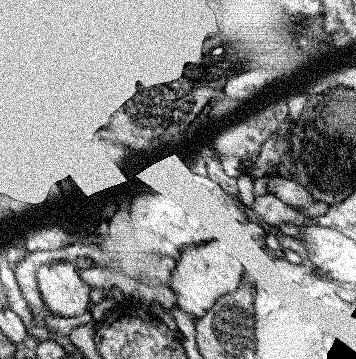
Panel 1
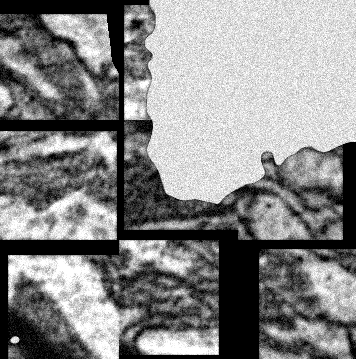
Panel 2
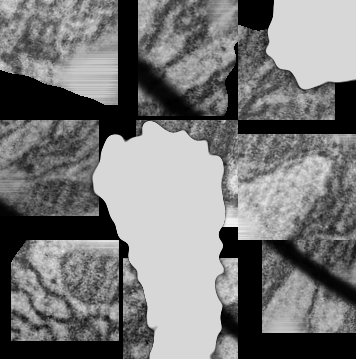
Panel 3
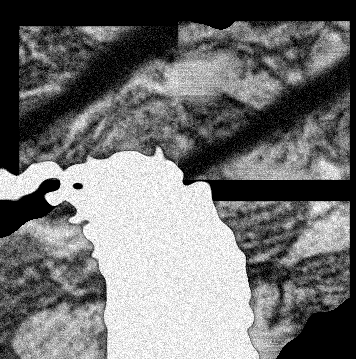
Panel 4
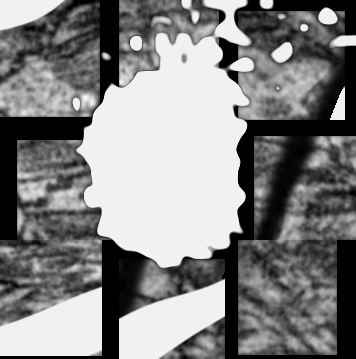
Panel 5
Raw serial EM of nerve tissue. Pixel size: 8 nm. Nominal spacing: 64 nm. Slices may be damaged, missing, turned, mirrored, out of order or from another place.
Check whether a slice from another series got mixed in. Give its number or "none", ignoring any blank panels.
1

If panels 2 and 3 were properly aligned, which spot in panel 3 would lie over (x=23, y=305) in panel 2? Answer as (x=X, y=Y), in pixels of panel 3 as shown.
(x=73, y=194)

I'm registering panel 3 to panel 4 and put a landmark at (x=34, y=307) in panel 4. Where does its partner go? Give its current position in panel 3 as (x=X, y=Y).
(x=337, y=203)

